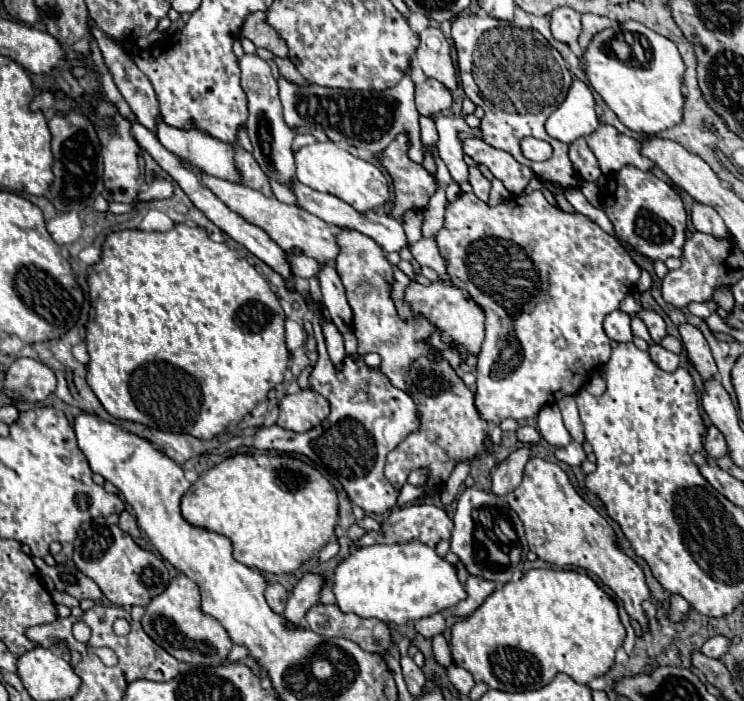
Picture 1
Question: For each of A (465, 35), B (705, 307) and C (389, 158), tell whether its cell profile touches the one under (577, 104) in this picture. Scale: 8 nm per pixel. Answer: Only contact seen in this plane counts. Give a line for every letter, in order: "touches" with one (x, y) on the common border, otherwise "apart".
A: touches (551, 114)
B: apart
C: apart

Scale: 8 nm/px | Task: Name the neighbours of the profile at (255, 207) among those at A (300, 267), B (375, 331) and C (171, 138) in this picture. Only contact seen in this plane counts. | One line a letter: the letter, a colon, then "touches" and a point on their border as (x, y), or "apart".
A: touches (303, 253)
B: touches (337, 247)
C: touches (220, 178)

